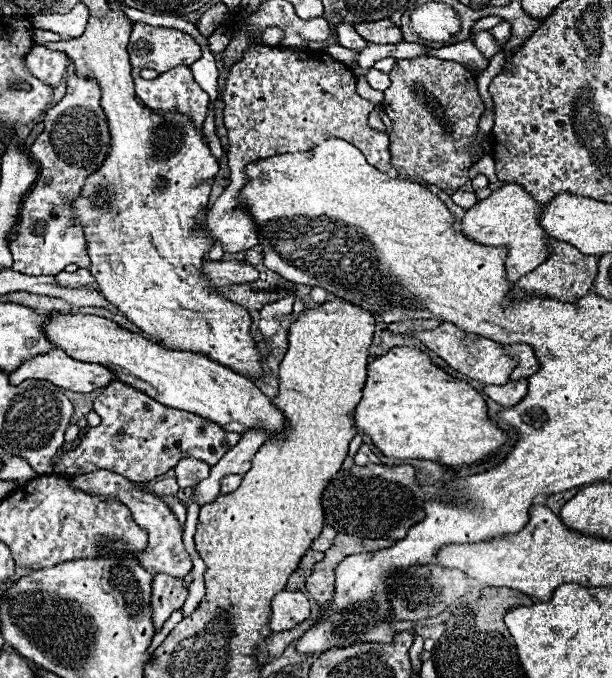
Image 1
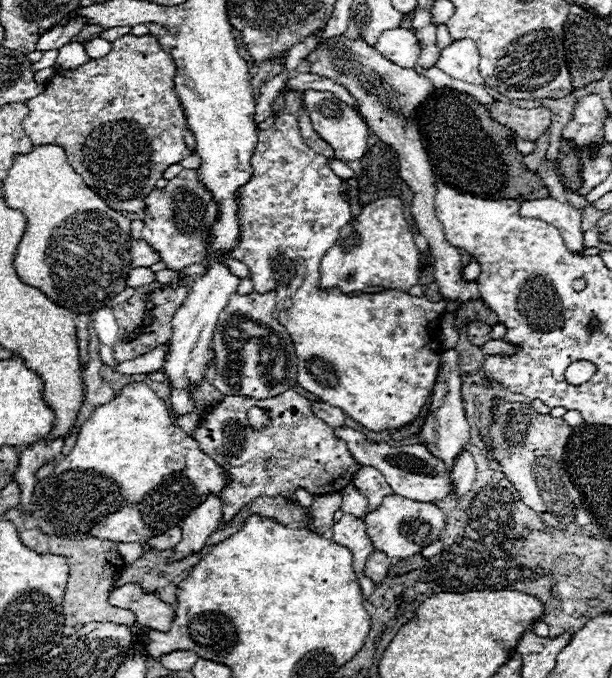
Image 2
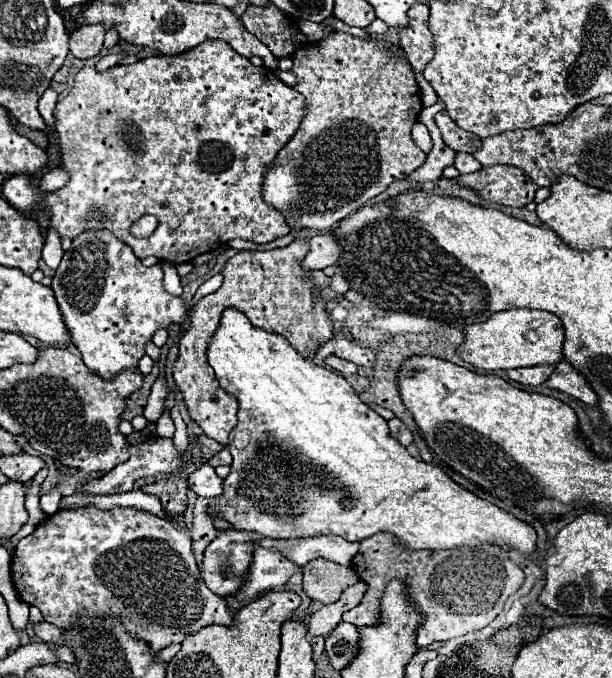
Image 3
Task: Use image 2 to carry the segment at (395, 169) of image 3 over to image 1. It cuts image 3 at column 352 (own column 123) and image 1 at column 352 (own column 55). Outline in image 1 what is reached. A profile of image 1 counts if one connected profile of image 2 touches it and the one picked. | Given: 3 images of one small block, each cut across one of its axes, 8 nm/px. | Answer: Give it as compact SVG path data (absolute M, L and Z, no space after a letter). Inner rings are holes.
M256 46L244 52L242 62L228 72L222 92L224 126L228 132L228 168L230 182L206 212L202 230L222 244L224 252L246 252L258 244L256 226L248 212L238 208L238 190L248 182L244 168L250 162L276 154L306 152L328 138L344 138L366 156L368 164L386 172L390 170L388 134L368 126L368 114L374 104L356 94L352 72L328 56L324 50L288 50Z

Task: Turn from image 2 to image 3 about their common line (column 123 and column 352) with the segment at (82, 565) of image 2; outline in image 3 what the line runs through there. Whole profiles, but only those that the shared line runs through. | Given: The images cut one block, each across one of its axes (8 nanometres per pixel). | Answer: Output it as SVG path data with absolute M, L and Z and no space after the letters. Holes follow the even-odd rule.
M374 534L362 540L358 554L352 560L352 568L368 590L356 608L344 612L342 620L358 628L376 626L380 622L380 600L388 582L394 578L402 580L408 586L410 600L422 616L422 624L416 630L418 646L444 642L486 628L502 612L506 598L524 582L524 572L512 564L506 548L484 544L478 548L464 546L434 552L408 552L394 542L392 534Z

